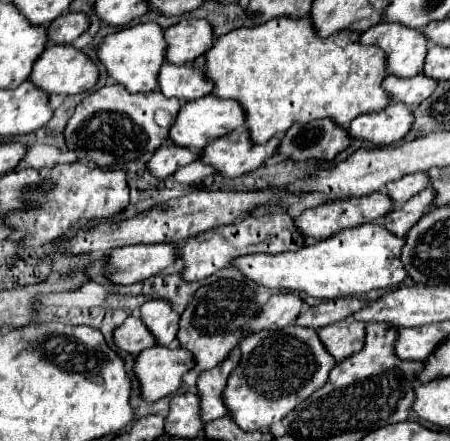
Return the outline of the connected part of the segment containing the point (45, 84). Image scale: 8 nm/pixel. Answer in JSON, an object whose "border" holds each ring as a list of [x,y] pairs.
{"border":[[[48,45],[42,53],[42,57],[36,59],[32,73],[28,81],[34,87],[40,87],[46,95],[80,95],[88,89],[92,89],[98,81],[98,67],[78,49],[68,45]]]}

